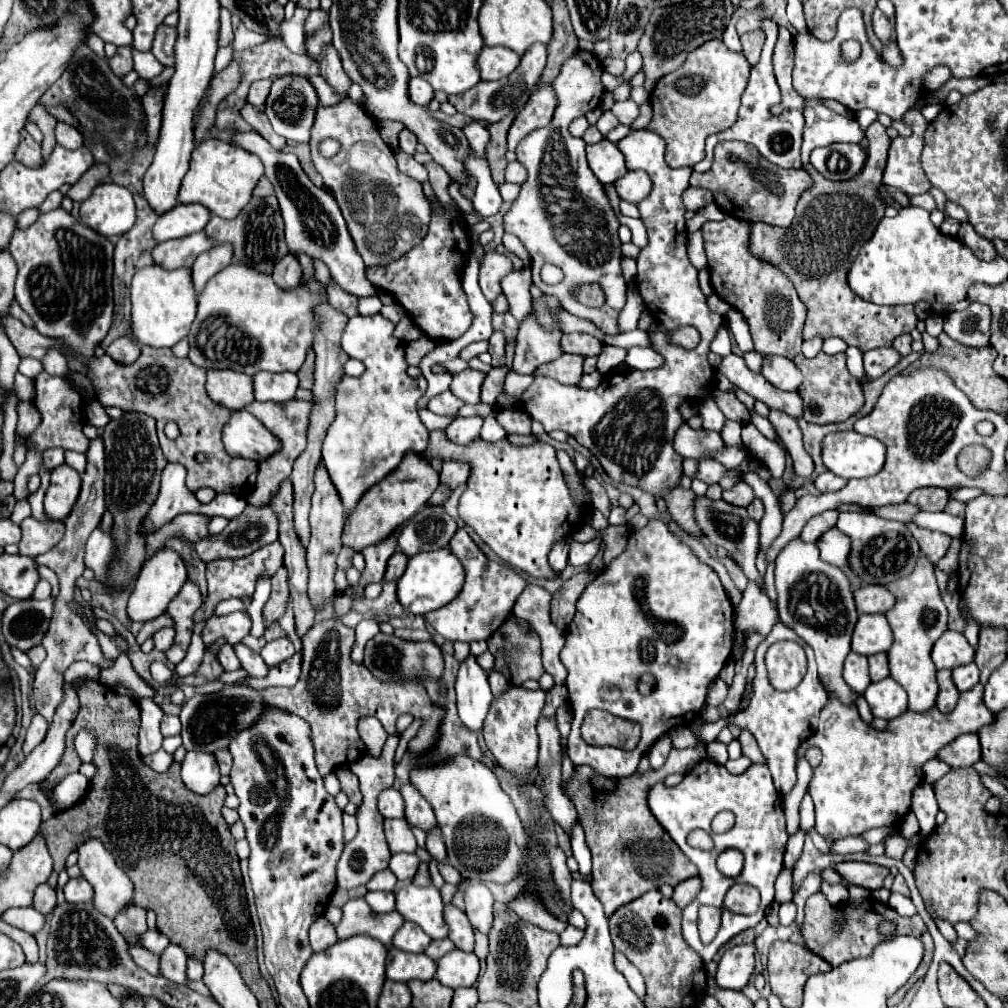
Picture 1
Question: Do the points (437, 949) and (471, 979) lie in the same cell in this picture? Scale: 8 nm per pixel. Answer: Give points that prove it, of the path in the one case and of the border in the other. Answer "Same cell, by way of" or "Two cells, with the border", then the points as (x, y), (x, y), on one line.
Two cells, with the border (437, 962), (439, 959), (441, 959), (441, 957), (444, 957), (447, 953), (454, 951), (456, 948)

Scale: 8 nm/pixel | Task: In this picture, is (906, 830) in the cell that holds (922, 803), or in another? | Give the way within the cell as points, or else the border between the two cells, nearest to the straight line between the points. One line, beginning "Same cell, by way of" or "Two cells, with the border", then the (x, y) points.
Two cells, with the border (911, 810), (913, 810), (915, 812), (915, 815), (917, 816), (918, 824), (920, 825), (920, 834)

